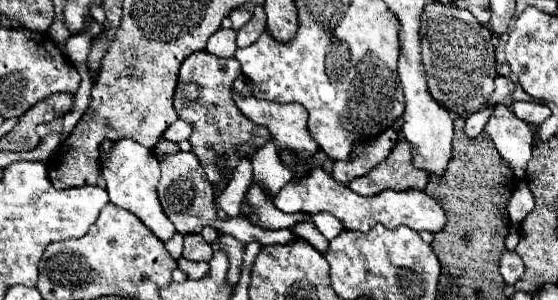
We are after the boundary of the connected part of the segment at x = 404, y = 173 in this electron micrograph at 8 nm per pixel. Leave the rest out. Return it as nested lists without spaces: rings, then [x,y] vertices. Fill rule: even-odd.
[[[400,139],[392,147],[392,153],[380,165],[376,165],[368,175],[352,179],[350,189],[358,195],[372,197],[382,193],[384,189],[424,191],[426,183],[428,183],[428,173],[412,165],[412,147],[408,141]]]

